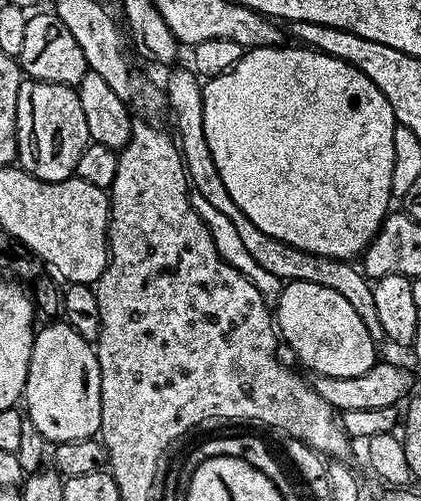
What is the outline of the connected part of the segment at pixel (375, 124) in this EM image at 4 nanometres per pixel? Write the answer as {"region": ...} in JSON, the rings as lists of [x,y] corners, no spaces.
{"region":[[[297,44],[280,46],[261,46],[257,50],[245,50],[233,67],[226,74],[220,74],[204,83],[203,96],[203,132],[207,136],[207,145],[211,147],[211,160],[215,160],[215,168],[219,168],[219,176],[223,176],[223,188],[231,192],[231,200],[239,204],[243,216],[259,228],[259,232],[267,232],[275,240],[283,244],[291,244],[303,252],[311,252],[327,258],[353,260],[364,255],[373,237],[381,229],[381,223],[390,213],[389,202],[393,198],[391,192],[391,171],[395,168],[395,128],[399,124],[393,114],[391,104],[379,92],[379,88],[361,70],[357,70],[348,62],[333,58],[312,48],[302,48]]]}

